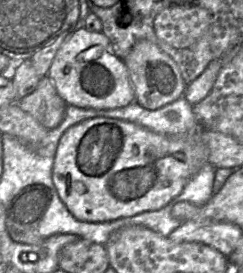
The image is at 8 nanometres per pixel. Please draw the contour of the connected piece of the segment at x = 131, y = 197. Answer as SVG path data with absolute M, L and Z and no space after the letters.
M98 117L72 126L62 135L52 181L77 220L109 222L163 208L206 163L207 149L201 141L172 138L128 121Z

